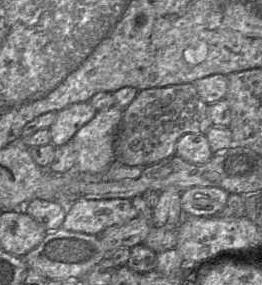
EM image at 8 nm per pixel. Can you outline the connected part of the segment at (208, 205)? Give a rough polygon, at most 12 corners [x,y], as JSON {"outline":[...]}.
{"outline":[[195,186],[181,193],[185,215],[215,216],[229,193]]}

